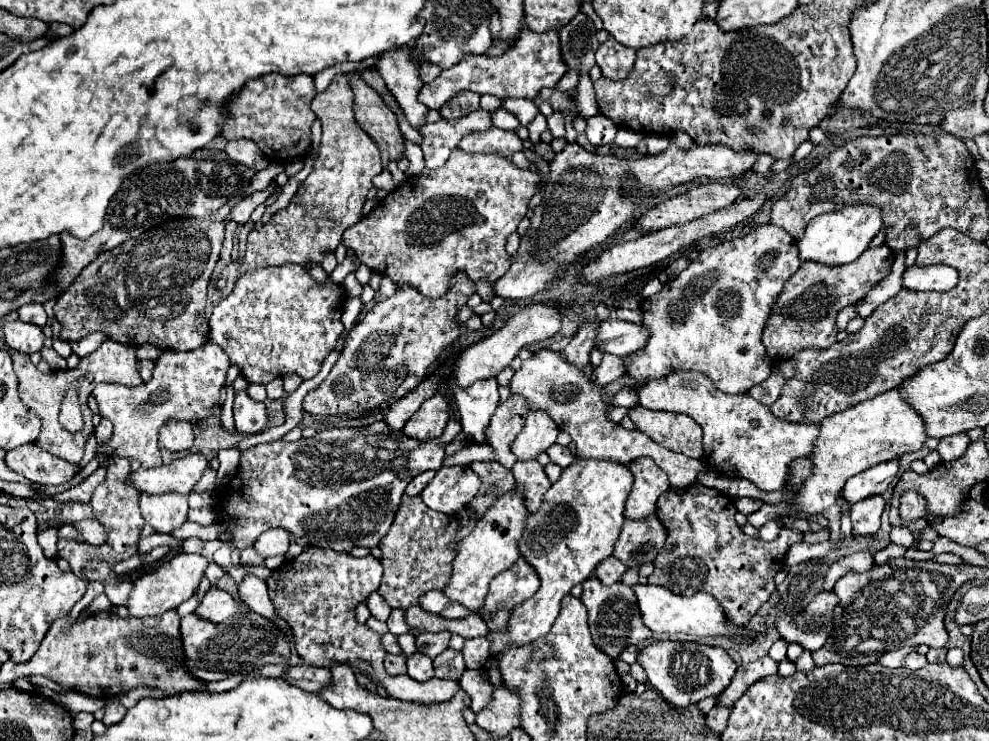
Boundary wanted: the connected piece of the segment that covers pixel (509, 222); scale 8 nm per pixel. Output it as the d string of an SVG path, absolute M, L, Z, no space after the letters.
M455 148L443 168L425 170L423 174L407 178L399 188L389 192L371 214L347 228L343 234L343 244L353 248L357 258L371 270L389 276L393 282L407 282L429 298L439 298L447 292L449 278L455 274L455 270L465 270L473 282L495 282L509 268L505 242L509 234L517 230L539 184L541 172L519 168L505 156L471 154Z

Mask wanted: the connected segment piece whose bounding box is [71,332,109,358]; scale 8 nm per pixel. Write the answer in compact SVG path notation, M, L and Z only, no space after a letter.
M95 332L95 334L91 334L91 336L87 336L87 338L83 338L83 340L79 340L79 342L75 342L75 344L71 344L71 348L73 348L73 352L79 356L79 358L85 358L87 354L91 354L91 352L95 352L99 346L99 342L101 340L107 340L109 336L107 334L103 334L103 332Z

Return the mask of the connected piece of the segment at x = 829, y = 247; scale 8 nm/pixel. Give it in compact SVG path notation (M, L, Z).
M843 206L841 210L821 214L807 224L805 236L797 242L801 260L815 260L829 266L849 264L859 258L875 238L875 234L883 228L883 212L875 206Z

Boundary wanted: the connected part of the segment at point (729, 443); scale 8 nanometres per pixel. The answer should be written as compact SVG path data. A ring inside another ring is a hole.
M671 372L669 376L647 382L637 392L639 404L647 410L667 410L691 416L703 428L703 460L707 464L711 460L717 466L731 464L739 478L751 480L765 492L783 490L789 464L799 456L811 454L815 438L819 438L819 424L783 422L749 394L725 394L699 372Z

